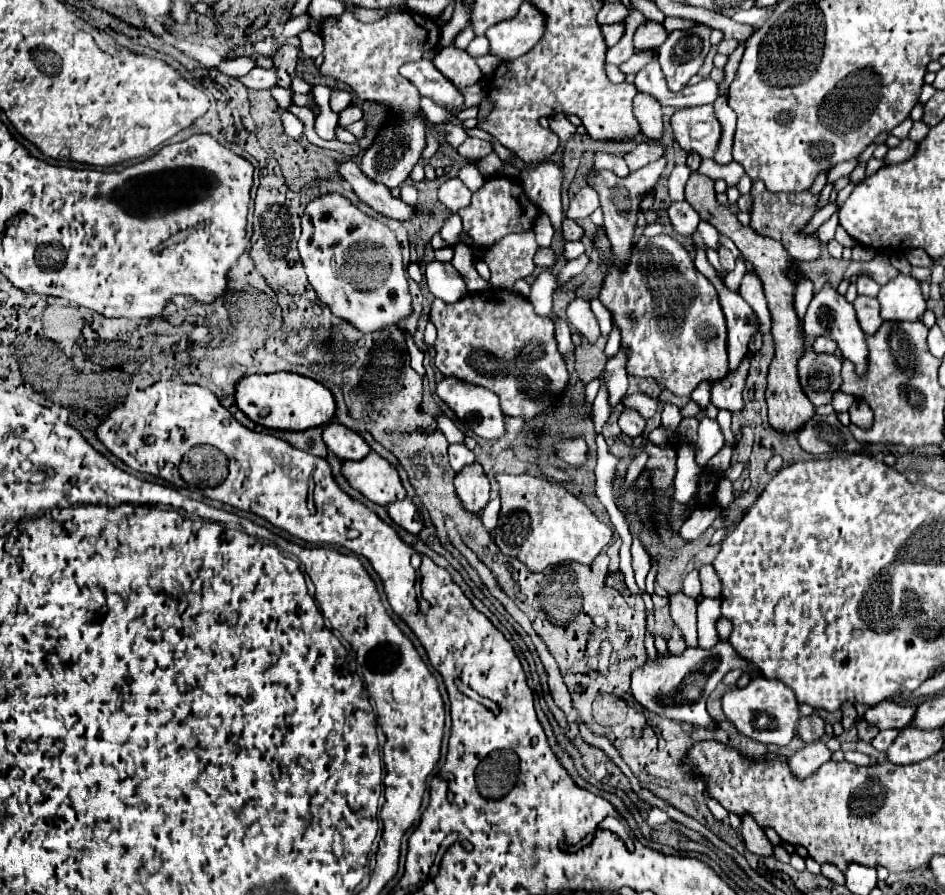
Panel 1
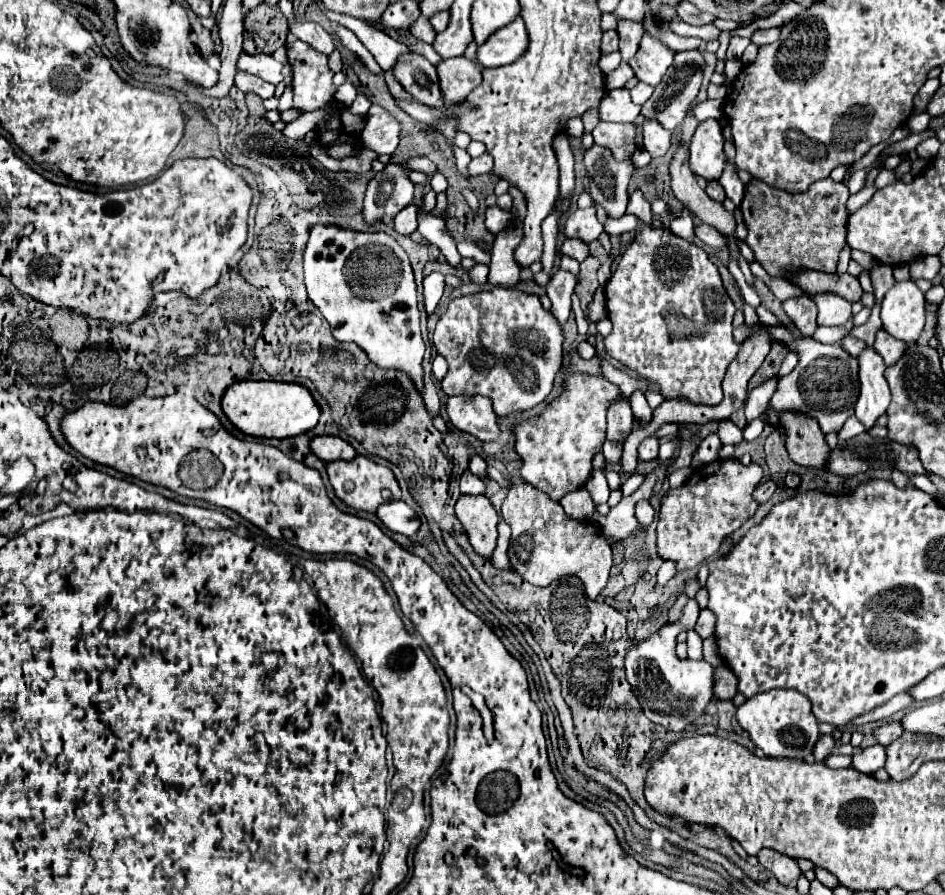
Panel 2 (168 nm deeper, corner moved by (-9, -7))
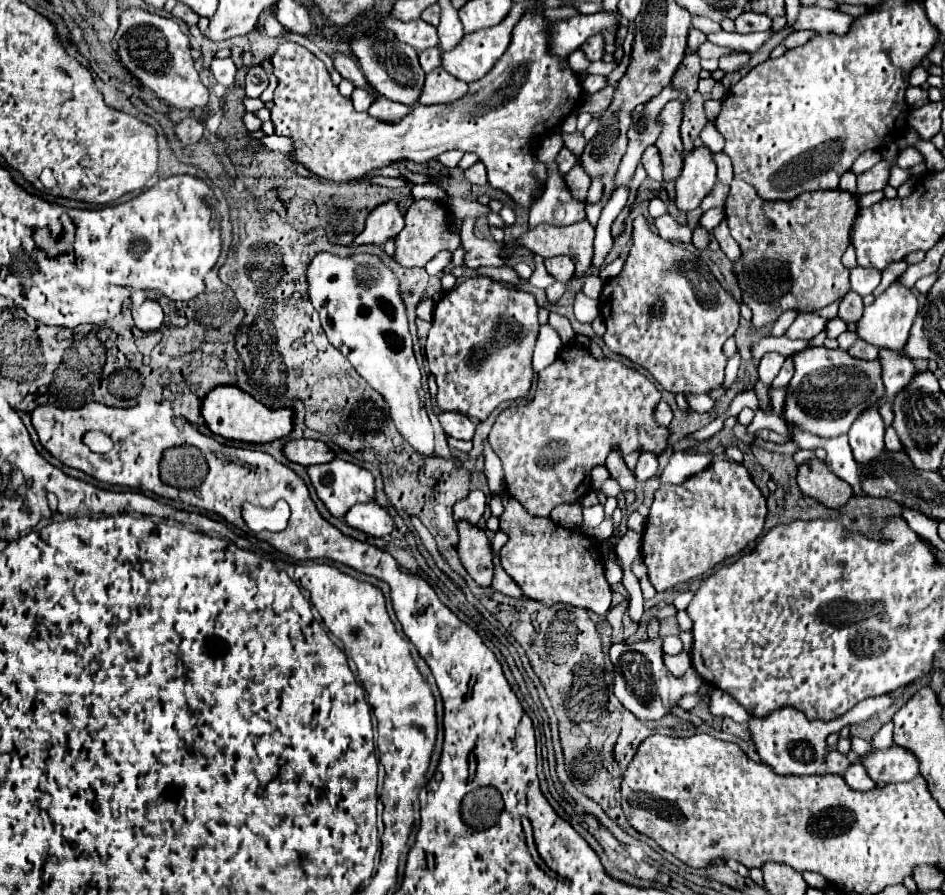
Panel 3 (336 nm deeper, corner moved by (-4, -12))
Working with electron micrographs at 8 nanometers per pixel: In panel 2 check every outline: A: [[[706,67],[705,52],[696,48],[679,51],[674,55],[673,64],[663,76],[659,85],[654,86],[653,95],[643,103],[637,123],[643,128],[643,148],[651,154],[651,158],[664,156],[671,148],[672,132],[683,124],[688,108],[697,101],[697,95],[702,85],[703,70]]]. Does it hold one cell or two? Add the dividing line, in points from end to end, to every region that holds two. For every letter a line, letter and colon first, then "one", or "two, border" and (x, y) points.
A: two, border (640, 116), (654, 118), (671, 132)

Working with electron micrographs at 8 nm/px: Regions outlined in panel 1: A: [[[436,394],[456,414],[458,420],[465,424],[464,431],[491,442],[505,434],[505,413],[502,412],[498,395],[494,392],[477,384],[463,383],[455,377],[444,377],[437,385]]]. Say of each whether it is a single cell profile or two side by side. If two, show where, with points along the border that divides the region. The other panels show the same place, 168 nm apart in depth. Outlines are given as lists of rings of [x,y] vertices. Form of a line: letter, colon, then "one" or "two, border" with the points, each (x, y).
A: one

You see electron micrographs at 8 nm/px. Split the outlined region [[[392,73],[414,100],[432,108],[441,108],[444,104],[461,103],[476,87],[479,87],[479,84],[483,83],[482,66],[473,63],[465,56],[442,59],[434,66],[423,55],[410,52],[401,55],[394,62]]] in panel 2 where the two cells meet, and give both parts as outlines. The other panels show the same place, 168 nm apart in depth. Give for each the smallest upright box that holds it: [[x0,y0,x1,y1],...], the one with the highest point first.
[[394,52,444,108],[436,56,483,104]]

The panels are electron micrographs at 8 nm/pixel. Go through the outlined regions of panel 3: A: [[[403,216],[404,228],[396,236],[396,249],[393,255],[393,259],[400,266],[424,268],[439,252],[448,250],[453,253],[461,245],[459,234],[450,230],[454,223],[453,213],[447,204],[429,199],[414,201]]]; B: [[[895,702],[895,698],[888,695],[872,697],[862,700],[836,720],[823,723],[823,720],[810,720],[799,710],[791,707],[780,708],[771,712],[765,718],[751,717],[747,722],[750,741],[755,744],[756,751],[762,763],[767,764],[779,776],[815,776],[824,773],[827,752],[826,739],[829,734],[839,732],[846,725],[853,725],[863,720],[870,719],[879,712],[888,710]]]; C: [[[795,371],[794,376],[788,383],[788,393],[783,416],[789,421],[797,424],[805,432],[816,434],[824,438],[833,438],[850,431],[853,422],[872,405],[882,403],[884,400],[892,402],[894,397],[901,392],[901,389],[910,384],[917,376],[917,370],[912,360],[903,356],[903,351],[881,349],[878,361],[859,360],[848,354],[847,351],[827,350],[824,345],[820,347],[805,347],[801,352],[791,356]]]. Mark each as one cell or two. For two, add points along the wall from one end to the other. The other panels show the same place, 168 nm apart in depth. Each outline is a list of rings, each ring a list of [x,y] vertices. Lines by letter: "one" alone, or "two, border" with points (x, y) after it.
A: one
B: one
C: two, border (878, 360), (881, 368), (881, 380), (885, 399)

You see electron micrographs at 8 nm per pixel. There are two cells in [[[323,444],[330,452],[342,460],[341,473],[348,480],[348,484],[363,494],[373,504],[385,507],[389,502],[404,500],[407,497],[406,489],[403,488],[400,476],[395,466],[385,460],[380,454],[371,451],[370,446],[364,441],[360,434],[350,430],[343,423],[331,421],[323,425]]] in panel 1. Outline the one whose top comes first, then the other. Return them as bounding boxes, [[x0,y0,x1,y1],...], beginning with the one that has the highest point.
[[323,421,371,460],[341,451,407,507]]

